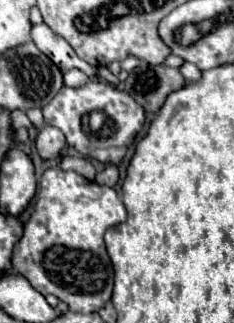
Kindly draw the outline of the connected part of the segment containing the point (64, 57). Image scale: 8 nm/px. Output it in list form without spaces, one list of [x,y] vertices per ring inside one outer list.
[[[46,23],[32,25],[32,31],[30,33],[32,33],[32,41],[36,43],[36,47],[44,55],[48,55],[62,69],[62,73],[66,73],[68,69],[74,69],[76,67],[76,69],[84,71],[90,79],[96,77],[98,67],[96,65],[90,65],[90,63],[86,63],[82,59],[78,59],[78,55],[74,53],[74,49],[62,37],[58,37]]]

